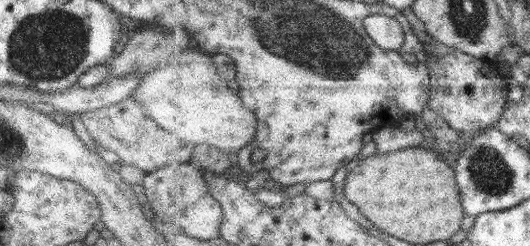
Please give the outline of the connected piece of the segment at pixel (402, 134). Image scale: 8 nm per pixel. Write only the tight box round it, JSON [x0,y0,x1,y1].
[372,125,424,153]

